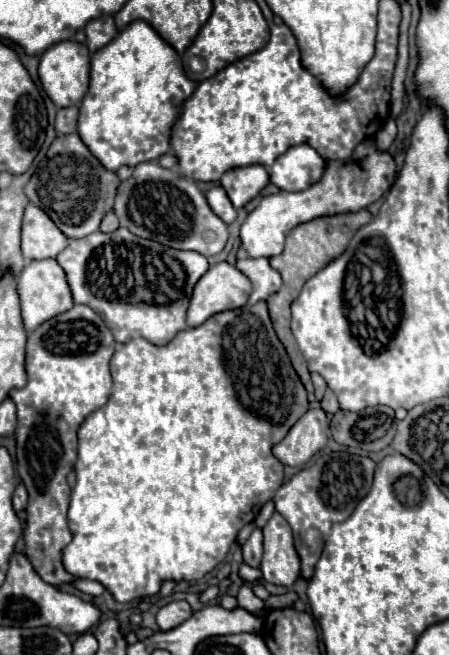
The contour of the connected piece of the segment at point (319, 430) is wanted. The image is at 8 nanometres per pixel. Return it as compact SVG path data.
M321 408L309 409L292 425L288 435L272 447L276 459L284 465L300 467L314 453L326 447L330 422Z

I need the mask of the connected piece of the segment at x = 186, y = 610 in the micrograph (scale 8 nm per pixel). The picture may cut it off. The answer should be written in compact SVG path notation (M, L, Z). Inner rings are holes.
M172 601L158 611L156 623L162 631L168 631L168 629L174 629L180 623L184 623L190 615L192 615L192 607L186 601Z

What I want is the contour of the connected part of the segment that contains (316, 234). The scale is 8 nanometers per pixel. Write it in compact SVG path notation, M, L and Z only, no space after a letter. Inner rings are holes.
M362 209L362 211L358 211L358 213L346 213L346 215L332 215L332 217L320 217L320 219L312 219L312 221L308 221L308 223L302 223L302 225L298 225L298 227L294 227L292 229L292 233L286 237L286 247L284 247L284 251L280 253L280 255L276 255L276 257L272 257L270 259L270 263L272 263L272 267L282 275L282 281L284 281L284 285L282 285L282 289L276 293L276 295L270 295L268 297L268 309L270 309L270 319L274 321L274 329L276 329L276 335L278 335L278 339L282 341L282 345L286 347L286 351L288 351L288 357L292 359L292 365L294 365L294 369L296 369L296 373L300 375L300 379L302 379L302 383L304 383L304 387L306 387L306 391L310 393L310 397L312 397L312 393L314 393L314 387L312 387L312 381L310 381L310 371L308 371L308 367L306 367L306 363L304 363L304 359L302 359L302 355L298 353L298 347L296 347L296 341L292 339L292 329L288 327L288 323L290 323L290 305L292 305L292 299L296 299L296 295L300 293L300 287L312 277L312 275L316 275L330 259L334 259L334 257L338 257L344 249L346 249L346 245L350 243L350 239L354 237L354 233L360 229L360 227L364 227L368 221L372 219L372 215L370 215L370 211L368 209Z

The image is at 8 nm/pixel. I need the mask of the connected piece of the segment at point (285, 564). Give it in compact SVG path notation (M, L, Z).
M280 513L264 525L264 555L260 571L264 581L290 587L300 577L300 559L294 549L292 531Z

